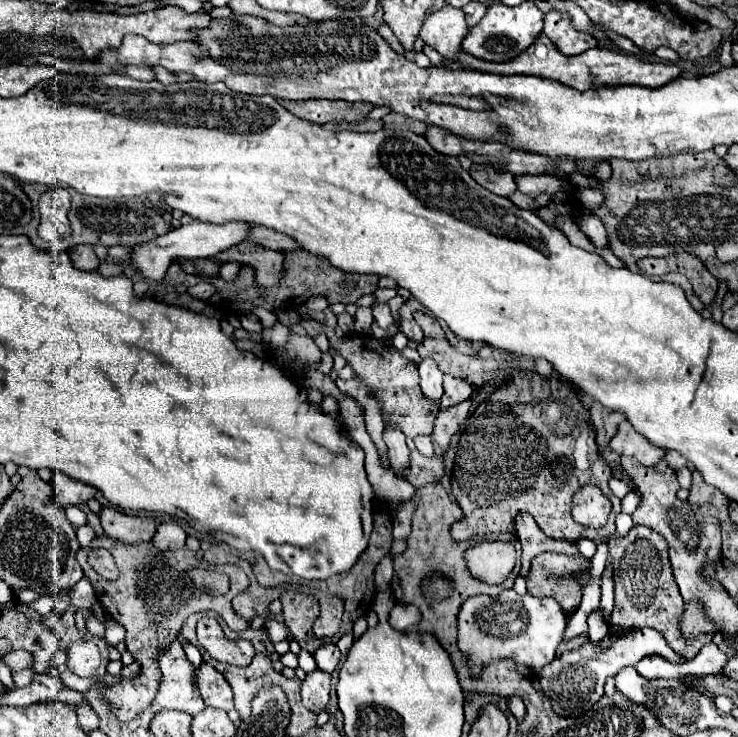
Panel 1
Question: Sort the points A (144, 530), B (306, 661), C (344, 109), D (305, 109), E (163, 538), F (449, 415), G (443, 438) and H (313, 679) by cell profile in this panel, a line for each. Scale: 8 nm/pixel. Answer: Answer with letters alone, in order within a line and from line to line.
A
B
C D
E
F G
H

